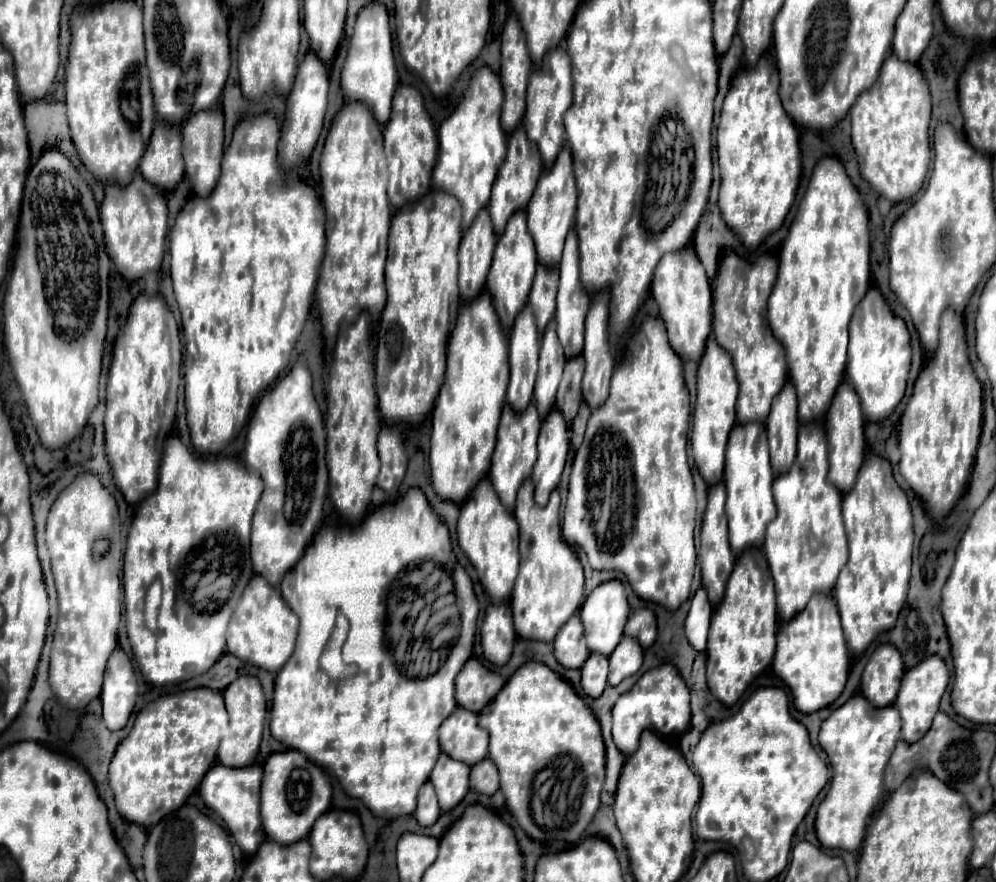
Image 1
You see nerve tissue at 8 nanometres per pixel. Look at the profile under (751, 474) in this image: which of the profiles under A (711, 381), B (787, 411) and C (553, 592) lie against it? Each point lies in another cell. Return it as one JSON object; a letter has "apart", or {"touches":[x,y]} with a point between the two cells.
{"A":{"touches":[725,451]},"B":{"touches":[768,449]},"C":"apart"}

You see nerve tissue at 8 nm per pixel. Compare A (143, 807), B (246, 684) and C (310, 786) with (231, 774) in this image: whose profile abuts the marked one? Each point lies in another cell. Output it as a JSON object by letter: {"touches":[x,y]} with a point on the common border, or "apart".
{"A":{"touches":[205,773]},"B":{"touches":[237,766]},"C":{"touches":[259,800]}}

